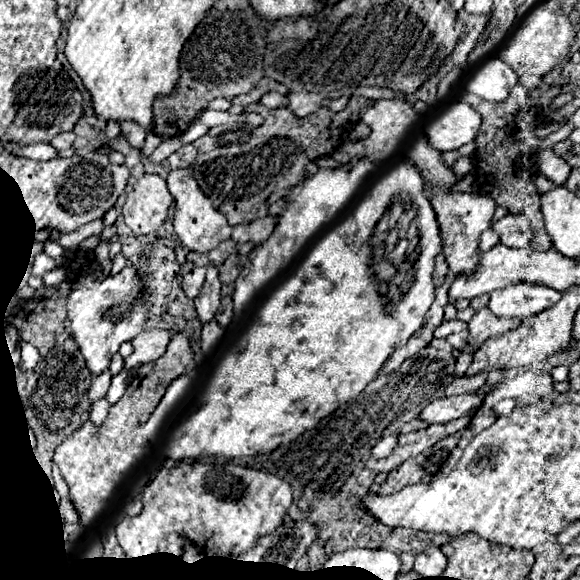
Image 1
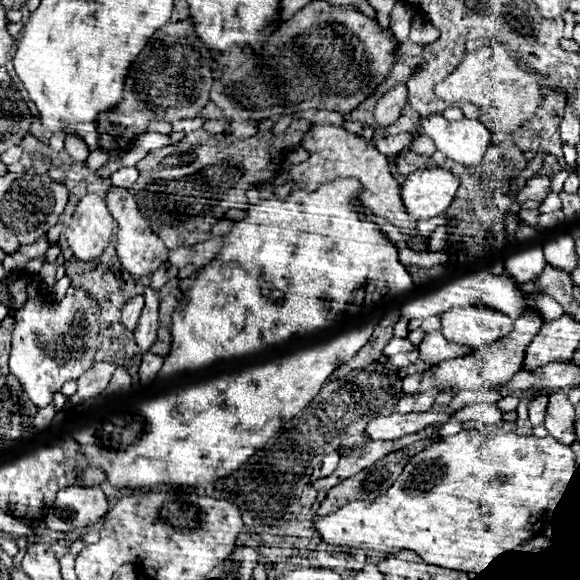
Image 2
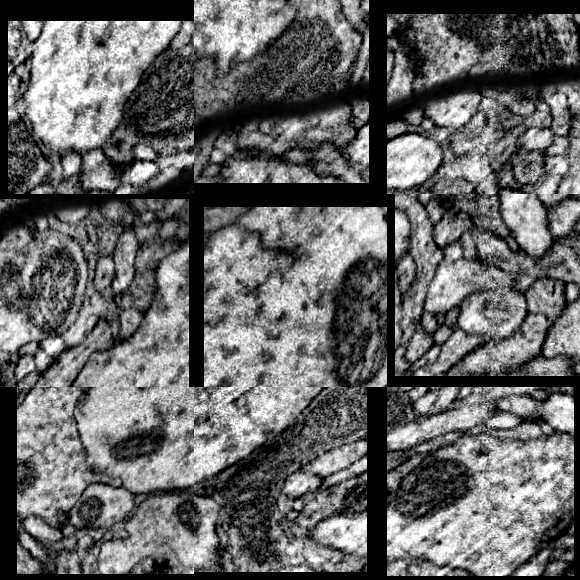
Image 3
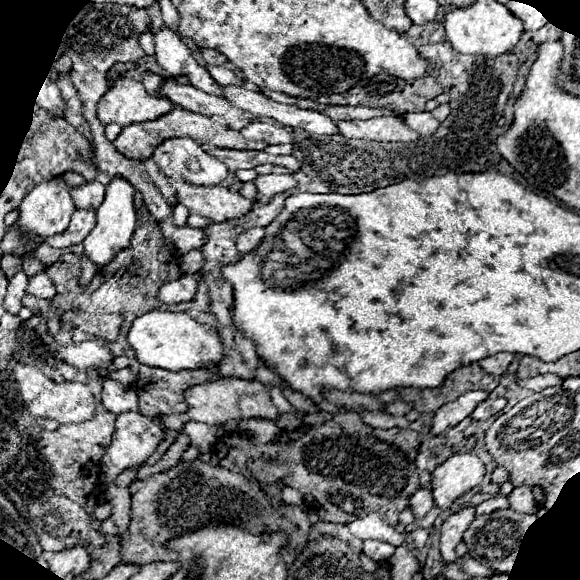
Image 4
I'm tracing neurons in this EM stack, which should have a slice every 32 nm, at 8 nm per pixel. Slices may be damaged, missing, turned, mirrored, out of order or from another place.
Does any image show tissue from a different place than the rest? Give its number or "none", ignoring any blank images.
none

